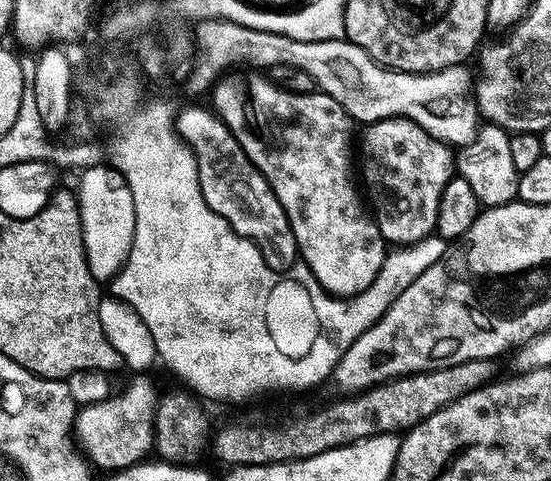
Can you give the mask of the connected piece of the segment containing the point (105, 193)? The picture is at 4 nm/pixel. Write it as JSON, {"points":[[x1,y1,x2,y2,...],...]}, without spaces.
{"points":[[108,163,83,170,79,177,80,185,76,187,76,198,89,272,99,283,109,282,130,258,132,241,135,240,135,201,124,175]]}

